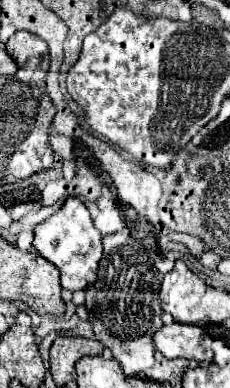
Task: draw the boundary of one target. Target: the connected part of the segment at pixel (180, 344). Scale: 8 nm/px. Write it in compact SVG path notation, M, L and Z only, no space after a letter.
M164 325L154 333L154 345L168 359L186 357L198 363L210 363L214 355L212 337L198 325Z

